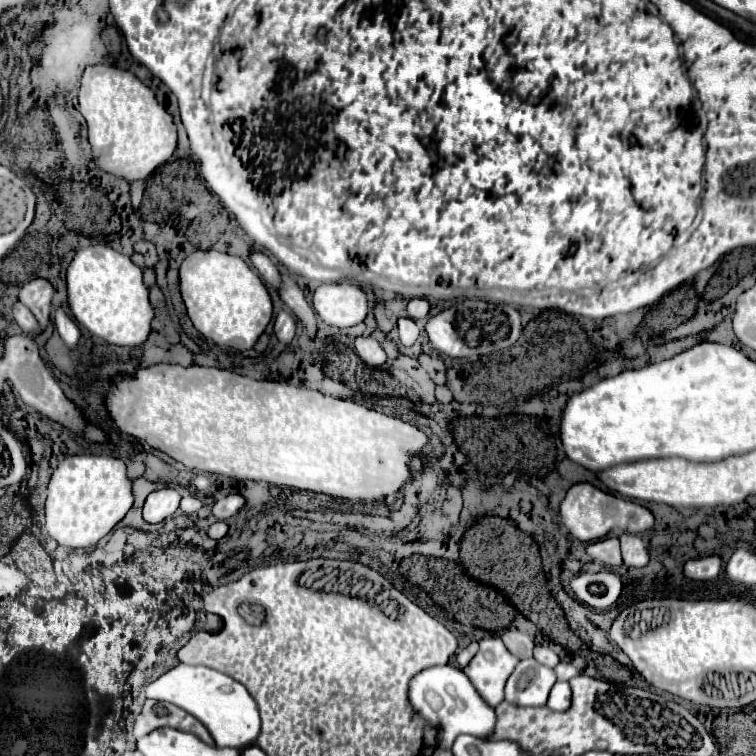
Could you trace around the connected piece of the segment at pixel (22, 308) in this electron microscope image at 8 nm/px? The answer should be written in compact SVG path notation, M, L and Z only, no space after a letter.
M19 300L13 304L13 318L23 332L33 332L39 328L39 322L35 320L33 312L25 304L21 304Z

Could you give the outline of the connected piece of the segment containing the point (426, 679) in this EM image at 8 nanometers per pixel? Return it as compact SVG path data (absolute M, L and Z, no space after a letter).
M439 666L439 668L427 668L411 680L409 688L409 700L413 708L439 730L439 746L449 750L455 736L459 734L471 734L477 738L487 738L491 730L495 728L495 710L479 696L471 680L463 674L463 670L453 666Z

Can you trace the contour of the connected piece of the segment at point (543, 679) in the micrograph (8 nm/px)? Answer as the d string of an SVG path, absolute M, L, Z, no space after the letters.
M521 660L505 686L505 700L517 706L545 706L553 684L555 670L537 660Z

